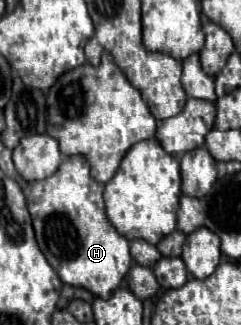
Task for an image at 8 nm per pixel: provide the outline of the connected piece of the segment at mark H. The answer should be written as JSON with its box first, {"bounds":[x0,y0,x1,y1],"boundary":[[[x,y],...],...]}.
{"bounds":[28,156,132,300],"boundary":[[[82,156],[66,158],[50,178],[34,182],[32,194],[28,196],[28,210],[32,214],[36,242],[44,252],[48,264],[52,264],[52,268],[56,270],[62,282],[84,288],[102,300],[106,300],[112,294],[112,290],[120,286],[122,278],[126,276],[132,264],[132,256],[128,250],[130,246],[128,246],[128,240],[122,234],[118,234],[114,226],[108,222],[104,212],[102,186],[94,178],[90,178],[90,166]]]}

